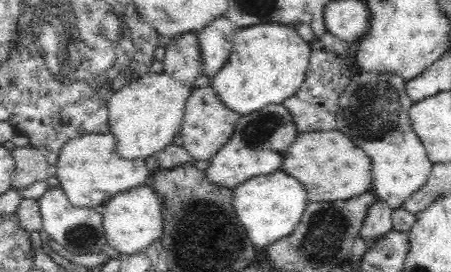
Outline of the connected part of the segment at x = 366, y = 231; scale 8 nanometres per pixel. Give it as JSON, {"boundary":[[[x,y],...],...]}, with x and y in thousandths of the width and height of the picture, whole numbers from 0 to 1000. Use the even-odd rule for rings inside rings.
{"boundary":[[[836,732],[818,757],[816,794],[798,838],[798,860],[814,897],[834,901],[843,875],[871,842],[871,776],[854,739]]]}

